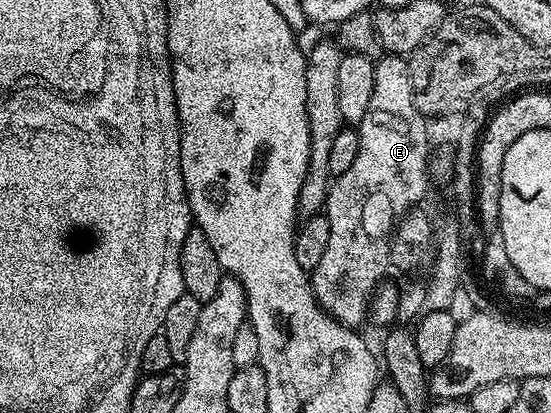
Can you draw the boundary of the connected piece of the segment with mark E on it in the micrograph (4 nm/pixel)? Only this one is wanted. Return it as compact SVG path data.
M386 54L381 57L374 65L374 73L376 74L376 82L372 86L372 102L368 102L368 114L364 114L362 123L357 125L356 131L359 136L359 153L356 154L356 160L352 164L352 168L340 174L331 183L326 193L326 207L324 215L331 224L331 237L328 239L328 246L325 247L324 258L320 264L316 266L310 276L310 286L314 290L314 296L318 300L318 305L328 313L333 320L339 324L347 326L358 326L362 319L367 319L371 301L378 292L381 281L385 278L386 272L391 271L390 266L390 237L398 223L411 208L417 208L423 203L422 199L426 196L426 187L430 184L430 172L426 169L426 163L430 160L430 136L426 133L427 117L422 115L422 111L416 106L414 95L412 94L412 78L410 77L409 63L403 57L393 54Z

